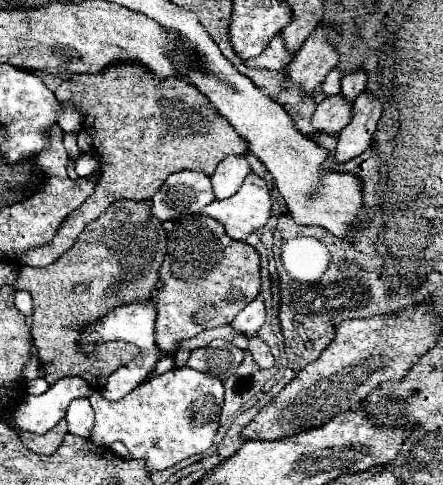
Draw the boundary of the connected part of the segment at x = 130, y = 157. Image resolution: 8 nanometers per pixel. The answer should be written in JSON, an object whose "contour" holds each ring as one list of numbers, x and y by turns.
{"contour":[[118,63,104,73,72,75,54,91,58,101,72,101,84,117,84,131,92,137,94,153,100,155,100,181,96,191,72,211,58,227,54,239,22,255,20,265,52,265,66,253,80,231,98,219,116,199,148,201,164,179,182,169,198,169,212,175,228,155,246,155,248,143,222,117,214,105,182,77,158,81,138,63]]}

